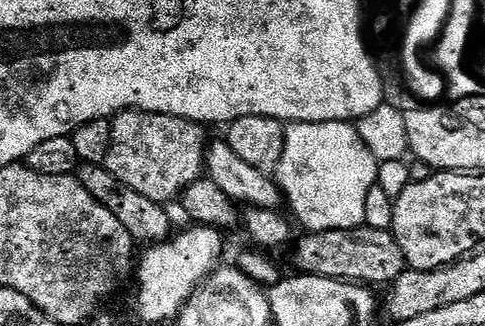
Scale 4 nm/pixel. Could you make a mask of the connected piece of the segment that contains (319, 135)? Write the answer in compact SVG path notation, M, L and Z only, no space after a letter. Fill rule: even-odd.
M321 122L320 124L292 123L287 128L285 154L277 169L277 183L280 193L285 197L285 204L291 207L290 215L304 224L307 232L324 232L325 230L345 230L346 228L364 227L365 198L369 190L376 187L380 165L359 137L354 123Z

